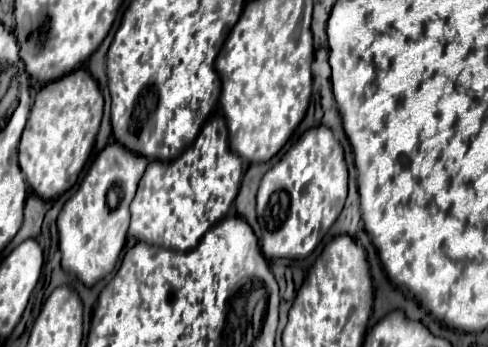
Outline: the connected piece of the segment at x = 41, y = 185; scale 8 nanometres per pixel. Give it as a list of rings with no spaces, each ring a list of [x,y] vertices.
[[[76,69],[44,85],[36,93],[26,129],[20,139],[20,167],[30,189],[42,199],[56,199],[68,191],[84,169],[102,119],[104,99],[96,79],[86,69]]]

